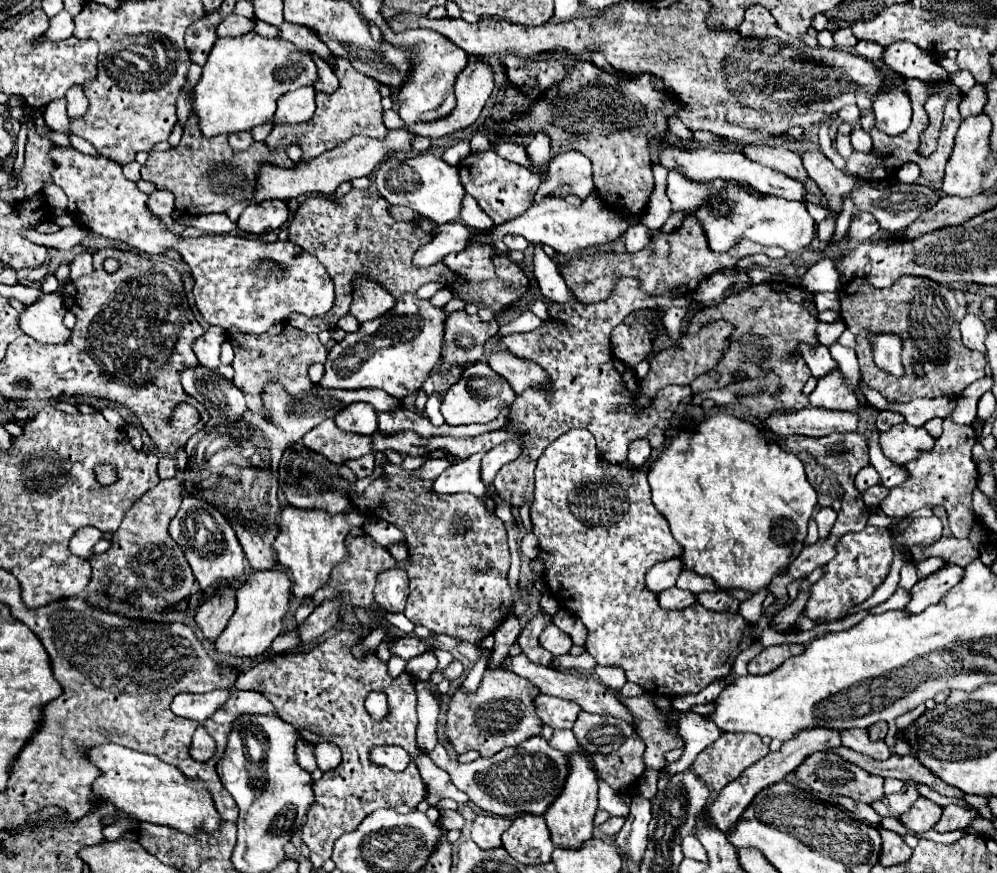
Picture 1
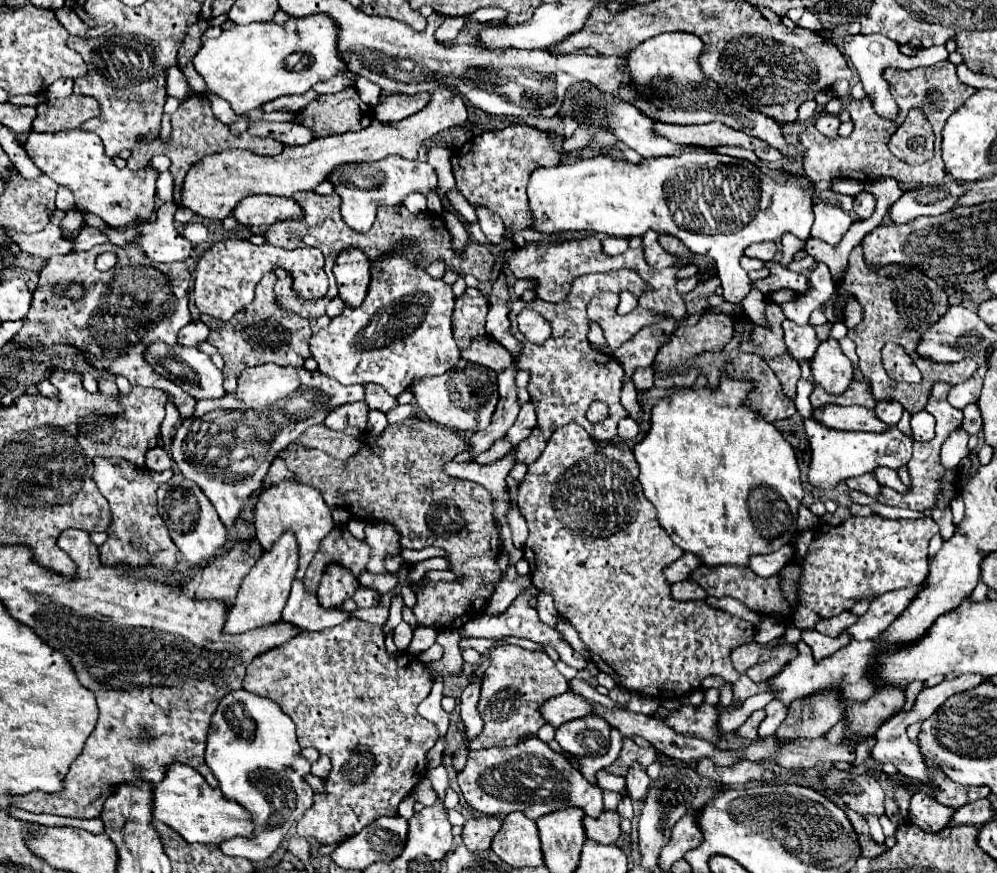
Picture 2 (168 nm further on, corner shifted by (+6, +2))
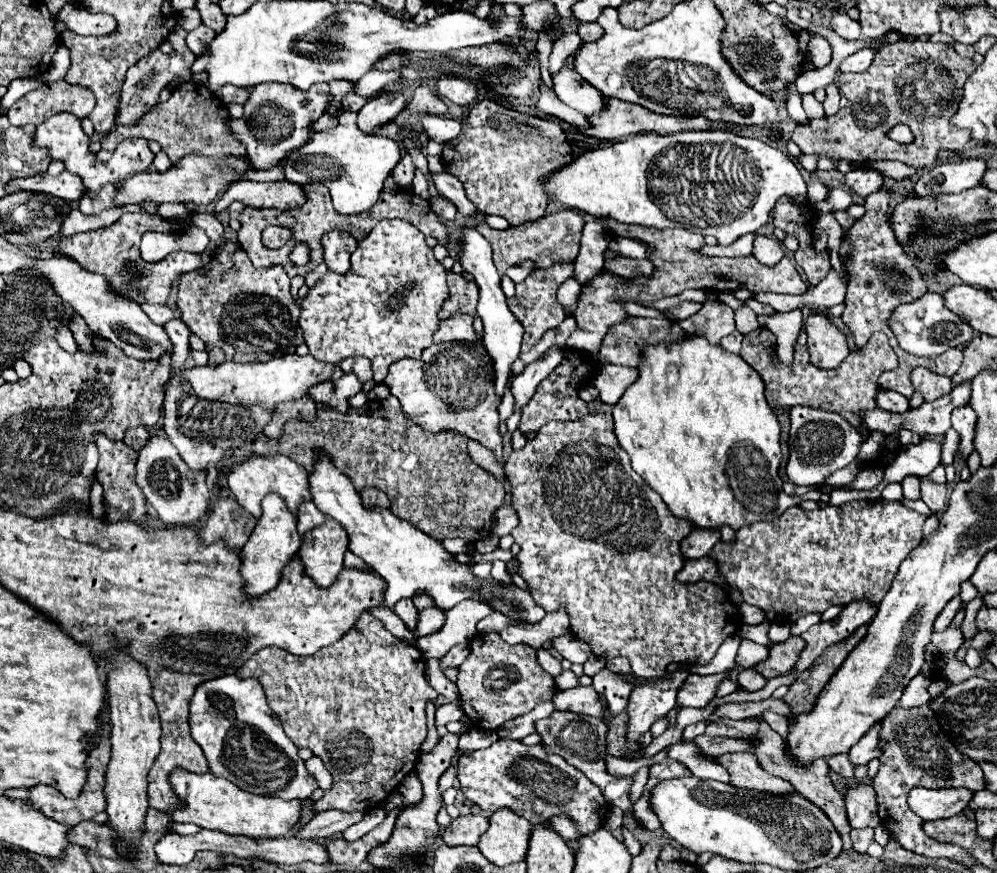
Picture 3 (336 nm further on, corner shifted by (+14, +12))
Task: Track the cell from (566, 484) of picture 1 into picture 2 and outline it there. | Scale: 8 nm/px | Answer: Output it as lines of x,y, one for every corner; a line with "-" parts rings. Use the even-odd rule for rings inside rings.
568,424
568,426
562,426
562,428
554,430
546,450
540,454
540,458
536,462
532,462
528,466
528,472
526,472
524,480
520,482
520,486
518,486
516,504
518,504
522,516
528,522
528,528
530,528
528,540
524,544
524,558
530,564
532,584
540,592
546,592
546,594
550,594
554,598
554,608
558,610
558,614
576,628
576,632
580,634
580,640
588,646
590,660
596,664
596,668
600,672
610,674
620,688
626,688
630,692
658,696
658,698
682,698
682,694
690,694
690,690
698,690
700,682
706,676
712,676
712,674
722,676
730,684
734,684
740,678
740,674
730,664
730,652
740,644
750,644
752,642
754,626
750,622
738,618
738,616
732,616
732,614
728,614
724,610
716,610
716,608
708,606
704,600
678,602
678,600
672,598
670,582
664,578
664,570
670,564
674,564
684,554
684,550
680,546
676,546
672,542
672,538
666,534
666,530
660,526
658,516
656,516
656,508
644,496
642,484
638,480
638,464
634,462
634,456
632,456
632,450
630,450
628,442
620,442
620,444
594,442
588,436
588,432
578,424

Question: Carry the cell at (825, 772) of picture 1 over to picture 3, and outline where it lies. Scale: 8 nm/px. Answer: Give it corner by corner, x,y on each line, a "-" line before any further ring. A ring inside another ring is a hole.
870,784
850,786
842,792
842,798
846,802
848,820
852,828
876,828
878,826
878,804
876,804
876,792

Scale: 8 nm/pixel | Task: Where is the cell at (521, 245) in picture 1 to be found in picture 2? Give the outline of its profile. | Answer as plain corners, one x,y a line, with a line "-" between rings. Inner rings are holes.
476,206
474,210
476,210
478,224
480,224
484,236
486,236
492,244
500,244
500,242
504,240
504,232
506,232
502,220
500,220
492,210
488,210
486,206

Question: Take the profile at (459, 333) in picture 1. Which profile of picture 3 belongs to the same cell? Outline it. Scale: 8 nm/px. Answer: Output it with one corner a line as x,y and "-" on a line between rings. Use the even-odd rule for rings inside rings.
448,272
448,288
450,288
450,296
444,302
442,310
440,310
440,318
446,320
450,316
456,314
468,314
474,318
474,328
476,332
482,332
482,320
476,314
476,302
478,302
478,286
474,282
468,282
464,276
460,274
452,274

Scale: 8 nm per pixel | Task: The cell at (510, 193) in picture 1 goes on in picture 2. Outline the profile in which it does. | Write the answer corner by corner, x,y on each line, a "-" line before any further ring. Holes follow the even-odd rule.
518,118
506,128
486,130
474,136
470,142
452,152
452,172
456,178
456,188
474,202
490,206
506,226
506,230
530,230
534,228
534,216
528,208
526,184
530,174
538,166
556,166
560,152
554,148
554,142
548,132
540,130
534,118

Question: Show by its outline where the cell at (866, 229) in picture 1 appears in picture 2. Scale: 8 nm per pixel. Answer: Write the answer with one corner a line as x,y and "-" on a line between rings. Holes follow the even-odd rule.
860,192
860,194
854,196
854,212
856,212
862,220
866,220
866,218
872,216
874,206
876,206
876,198
874,198
872,194
868,194
868,192

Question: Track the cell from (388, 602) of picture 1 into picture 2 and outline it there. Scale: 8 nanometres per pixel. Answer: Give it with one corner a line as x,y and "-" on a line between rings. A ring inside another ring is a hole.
366,522
366,542
370,546
370,560
368,560
368,572
380,574
382,570
382,558
386,554
398,554
400,542
398,532
390,522

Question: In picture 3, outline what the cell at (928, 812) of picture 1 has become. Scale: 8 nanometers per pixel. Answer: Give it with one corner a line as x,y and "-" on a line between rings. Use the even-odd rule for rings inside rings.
914,786
908,794
910,810
922,820
940,820
952,818
960,814
968,800
972,798
972,790
966,788
946,788
946,790
928,790

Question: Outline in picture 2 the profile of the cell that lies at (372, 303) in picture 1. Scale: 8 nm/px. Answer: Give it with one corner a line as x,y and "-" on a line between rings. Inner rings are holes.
346,248
338,254
334,264
338,292
346,306
360,306
370,284
370,260
362,250

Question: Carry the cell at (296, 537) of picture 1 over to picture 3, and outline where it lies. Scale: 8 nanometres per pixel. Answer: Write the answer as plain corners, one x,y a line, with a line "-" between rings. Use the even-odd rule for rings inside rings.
252,456
248,460
244,460
240,466
232,468
232,472
228,474
228,486
232,490
232,494
236,496
238,504
242,508
246,508
254,518
258,518
262,514
262,500
274,492
278,496
282,496
282,500
286,502
286,506
290,508
290,512
298,514
298,506
306,500
312,500
310,496
310,486
308,486
308,472
304,466
298,466
296,462
288,460
286,456
272,456
272,458
262,458
262,456

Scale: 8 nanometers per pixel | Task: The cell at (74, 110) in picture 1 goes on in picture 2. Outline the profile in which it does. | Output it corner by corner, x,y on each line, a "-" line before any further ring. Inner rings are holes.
68,96
46,102
46,112
38,112
32,130
34,132
60,132
78,128
82,122
96,118
100,104
90,96

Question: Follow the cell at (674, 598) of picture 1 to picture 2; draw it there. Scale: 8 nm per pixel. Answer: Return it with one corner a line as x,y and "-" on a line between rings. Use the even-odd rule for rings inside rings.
682,580
682,582
676,582
672,584
672,596
676,600
706,600
706,590
692,582
692,580

